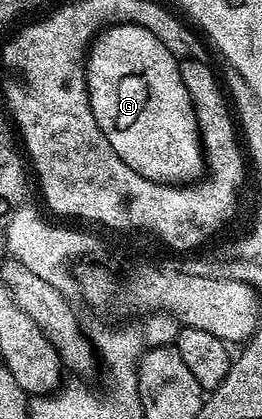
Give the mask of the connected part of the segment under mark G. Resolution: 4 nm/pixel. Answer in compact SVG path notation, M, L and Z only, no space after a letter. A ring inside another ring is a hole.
M114 24L113 27L96 35L89 49L85 71L87 73L87 93L93 110L93 118L97 118L97 126L101 126L101 134L105 134L105 138L109 138L109 146L113 146L117 158L121 158L121 162L125 162L125 166L137 170L137 174L141 174L145 178L156 180L158 184L190 185L204 175L203 146L199 138L199 123L195 117L195 107L189 98L189 90L185 90L185 82L181 82L179 60L168 50L165 42L161 42L161 38L157 38L149 30L136 24Z

